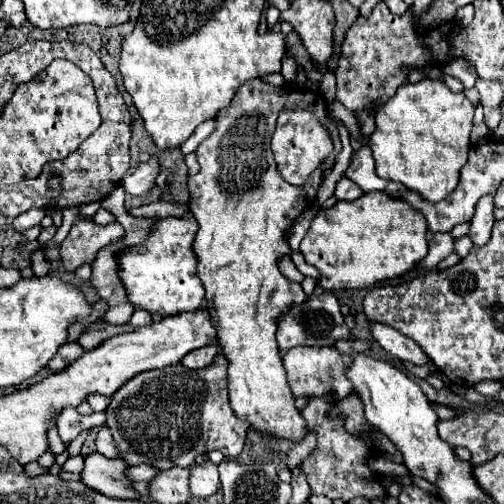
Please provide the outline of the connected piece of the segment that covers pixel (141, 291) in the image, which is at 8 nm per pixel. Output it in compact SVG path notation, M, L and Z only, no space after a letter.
M165 217L153 223L153 229L145 243L125 247L117 253L119 279L127 291L131 305L163 317L183 311L195 311L203 305L205 289L195 273L193 237L197 233L197 221L193 217Z

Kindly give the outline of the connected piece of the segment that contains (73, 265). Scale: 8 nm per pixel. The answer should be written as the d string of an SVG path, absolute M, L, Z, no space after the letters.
M77 219L59 249L65 271L73 273L79 265L91 263L99 249L121 241L121 237L125 237L125 231L119 223L109 223L103 227L89 219Z

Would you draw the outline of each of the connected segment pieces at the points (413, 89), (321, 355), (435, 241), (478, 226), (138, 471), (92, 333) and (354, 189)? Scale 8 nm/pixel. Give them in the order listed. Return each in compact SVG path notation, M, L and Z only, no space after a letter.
M421 79L417 83L405 83L397 93L377 111L377 129L369 137L369 147L373 151L377 175L389 181L399 181L407 189L413 189L421 199L437 203L445 199L459 181L459 171L467 161L469 153L469 133L473 121L473 105L463 93L453 93L443 81Z
M293 347L289 353L283 355L283 365L287 371L287 381L293 395L323 395L323 393L337 393L337 397L347 397L353 387L345 377L345 369L351 365L351 359L341 355L337 349L329 347Z
M433 233L429 241L429 253L425 259L419 261L421 269L433 269L439 261L449 257L453 253L453 237L451 233Z
M485 195L485 197L481 197L481 201L477 201L477 209L471 219L471 229L469 229L469 237L475 247L485 245L491 237L491 227L495 223L493 209L495 209L493 195Z
M141 463L141 465L135 465L135 467L127 467L125 475L129 479L133 479L133 481L149 481L149 479L153 479L157 475L157 469L151 467L151 465Z
M97 321L97 323L91 323L91 325L85 327L85 333L81 333L81 337L79 337L77 343L85 351L91 351L97 345L101 345L105 339L109 339L113 335L119 335L119 333L125 333L129 329L131 329L131 325L109 325L105 321Z
M341 177L341 179L337 181L337 187L335 187L335 197L337 197L337 199L353 201L353 199L357 199L357 197L361 197L361 195L363 195L363 191L359 189L359 185L353 183L353 181L349 181L347 177Z

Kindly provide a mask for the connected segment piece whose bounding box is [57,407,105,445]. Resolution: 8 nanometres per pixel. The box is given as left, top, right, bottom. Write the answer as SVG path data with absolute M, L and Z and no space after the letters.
M67 407L61 411L57 419L57 431L61 441L67 445L71 443L81 431L87 431L91 427L99 427L105 423L105 413L93 413L93 415L79 415L75 407Z

